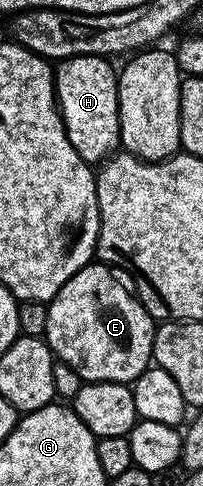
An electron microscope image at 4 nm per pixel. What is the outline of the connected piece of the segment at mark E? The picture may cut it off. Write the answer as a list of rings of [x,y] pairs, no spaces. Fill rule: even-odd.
[[[100,261],[88,263],[70,277],[63,289],[59,289],[59,293],[47,304],[49,312],[43,336],[45,342],[60,362],[71,365],[71,369],[75,369],[75,373],[79,373],[79,377],[87,383],[115,381],[132,384],[150,367],[153,358],[155,320],[136,294],[130,288],[128,291],[112,274],[116,275]]]

